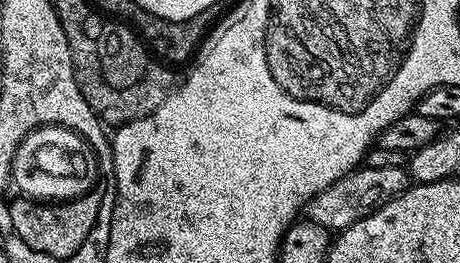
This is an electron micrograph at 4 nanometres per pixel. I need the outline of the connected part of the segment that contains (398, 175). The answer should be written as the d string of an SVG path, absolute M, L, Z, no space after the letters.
M358 166L352 172L348 172L342 180L335 181L331 186L327 186L327 190L323 190L309 199L307 218L311 222L319 222L319 226L339 233L347 226L367 218L367 214L379 210L384 204L394 200L398 194L410 187L410 184L411 180L405 168Z

